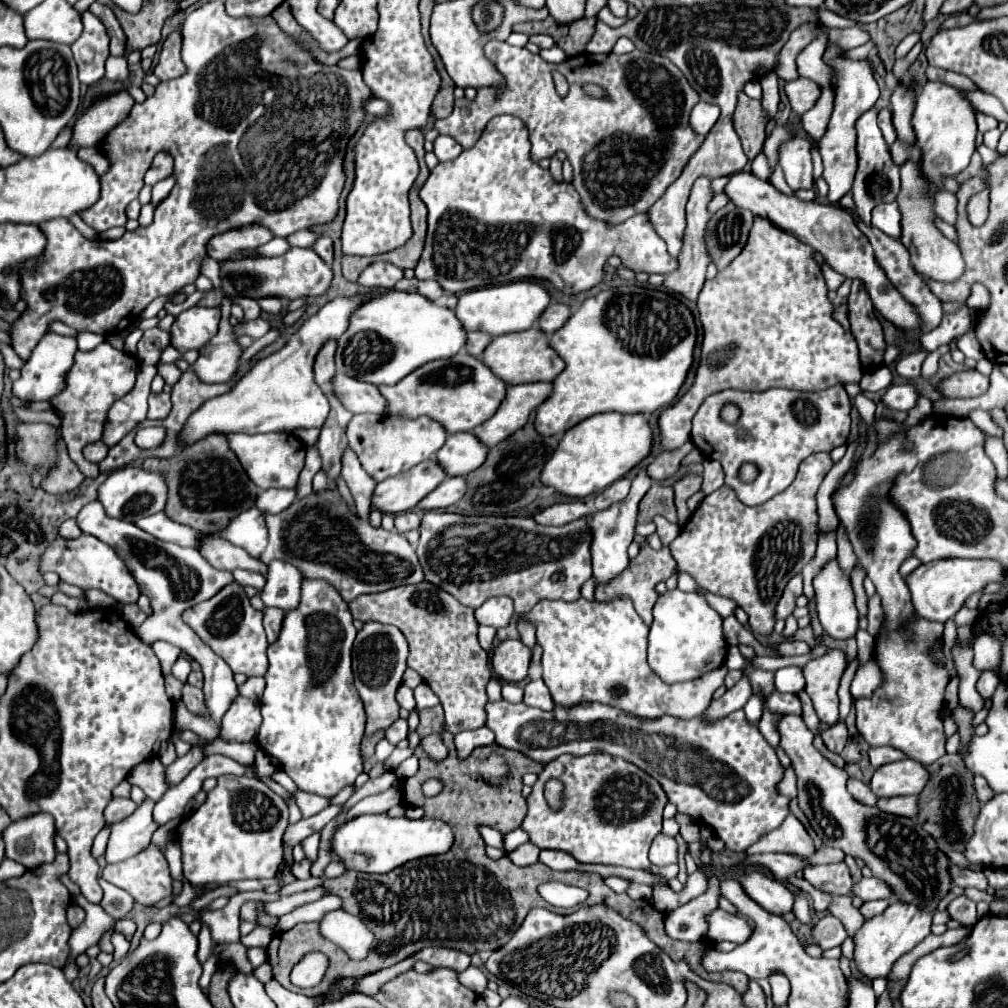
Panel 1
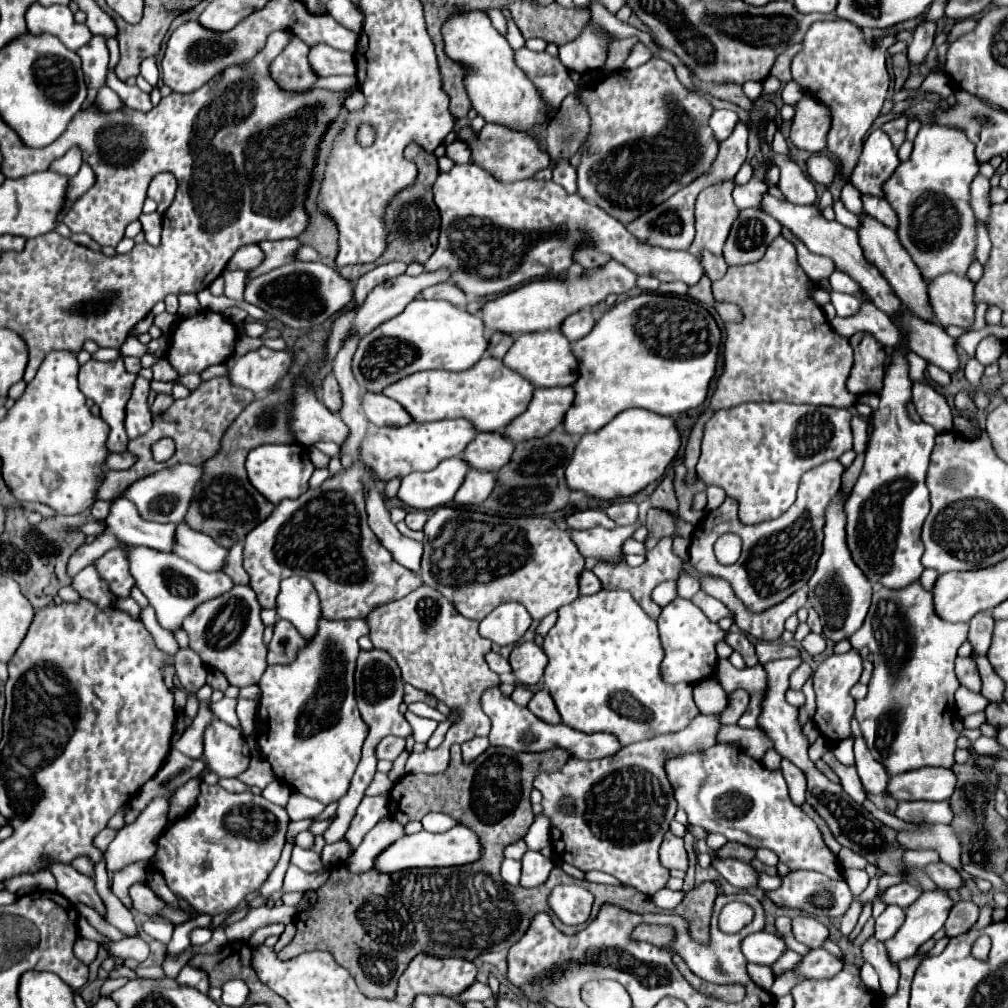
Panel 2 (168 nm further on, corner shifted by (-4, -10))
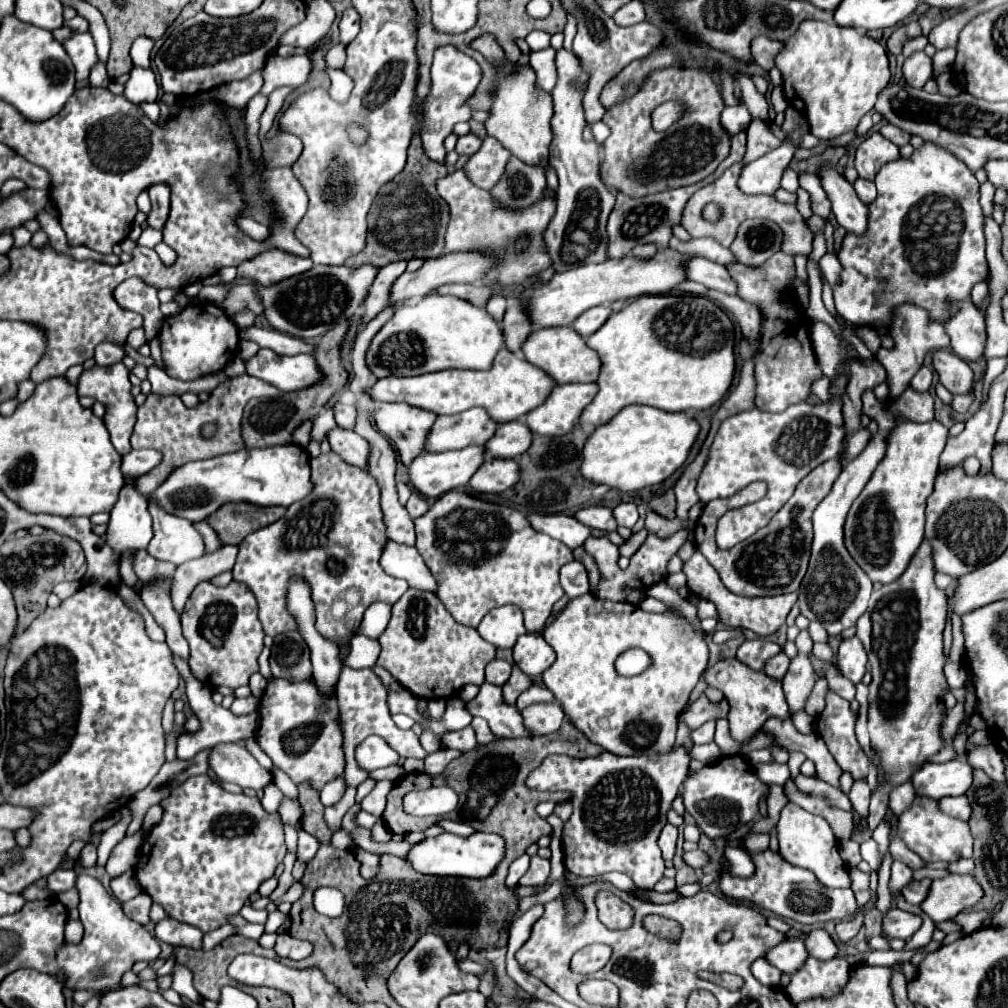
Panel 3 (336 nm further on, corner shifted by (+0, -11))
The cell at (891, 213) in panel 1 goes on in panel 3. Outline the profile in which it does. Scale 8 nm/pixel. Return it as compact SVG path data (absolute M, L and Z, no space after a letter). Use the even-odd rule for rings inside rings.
M857 177L855 183L853 183L853 187L855 187L859 199L861 199L865 205L869 205L869 203L875 199L875 195L877 195L877 191L875 191L875 183L869 181L869 179L861 179L861 177Z

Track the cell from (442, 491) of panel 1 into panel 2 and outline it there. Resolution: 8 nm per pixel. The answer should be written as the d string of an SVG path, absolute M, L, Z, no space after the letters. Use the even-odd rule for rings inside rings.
M469 470L465 476L465 482L461 484L459 492L455 494L457 506L477 506L481 504L495 486L495 474L493 472L475 472Z

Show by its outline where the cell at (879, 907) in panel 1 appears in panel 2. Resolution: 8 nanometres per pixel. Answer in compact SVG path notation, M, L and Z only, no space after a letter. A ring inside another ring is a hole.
M887 906L885 912L875 920L875 938L877 940L889 940L899 926L903 924L903 908L899 906Z

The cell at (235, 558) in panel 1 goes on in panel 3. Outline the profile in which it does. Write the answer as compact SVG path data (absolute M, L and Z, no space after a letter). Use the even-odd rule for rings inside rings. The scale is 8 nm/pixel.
M147 495L147 501L153 517L153 539L147 547L149 555L175 565L205 555L203 539L191 521L167 513L151 495Z

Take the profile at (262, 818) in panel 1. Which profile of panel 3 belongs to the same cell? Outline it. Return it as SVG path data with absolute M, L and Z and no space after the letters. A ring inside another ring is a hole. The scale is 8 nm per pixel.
M195 775L195 777L189 777L189 779L183 781L179 787L175 787L175 789L171 791L171 795L165 797L159 805L163 807L163 817L161 817L159 825L155 825L155 827L149 831L149 835L147 835L143 847L141 847L139 861L137 861L137 865L135 865L137 881L139 881L139 885L143 887L143 891L149 893L151 899L153 899L155 903L159 903L159 905L167 911L169 917L173 917L173 919L177 919L177 921L183 921L183 923L189 923L189 925L195 925L195 927L201 929L203 933L215 931L215 929L219 929L221 925L225 925L229 917L237 915L237 913L241 911L241 907L245 905L245 901L259 889L259 885L261 885L265 879L273 877L277 865L283 863L283 857L285 857L285 853L287 853L287 847L285 847L285 835L283 835L281 817L279 817L279 813L267 813L267 811L261 807L261 803L259 803L257 797L247 797L247 795L243 795L243 793L239 793L239 795L227 793L221 785L213 783L209 775Z

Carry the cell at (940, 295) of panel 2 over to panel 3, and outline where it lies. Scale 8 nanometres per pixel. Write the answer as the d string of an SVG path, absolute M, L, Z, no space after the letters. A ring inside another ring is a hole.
M965 301L961 305L959 313L945 323L945 329L951 337L951 347L955 355L965 361L979 361L985 357L985 317L971 301Z

